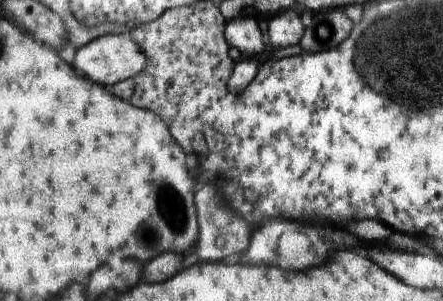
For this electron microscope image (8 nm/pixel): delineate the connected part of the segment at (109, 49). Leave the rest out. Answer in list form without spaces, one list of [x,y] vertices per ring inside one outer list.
[[[108,34],[93,39],[78,47],[75,52],[74,69],[94,84],[115,85],[117,82],[133,79],[148,66],[146,53],[127,34]]]

